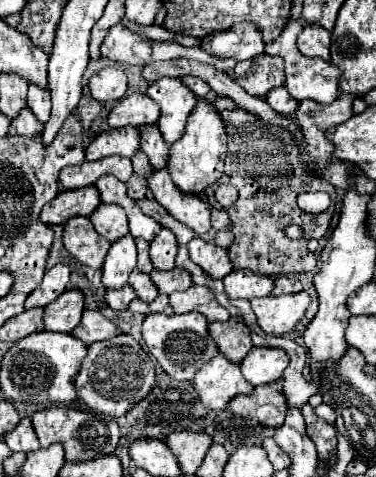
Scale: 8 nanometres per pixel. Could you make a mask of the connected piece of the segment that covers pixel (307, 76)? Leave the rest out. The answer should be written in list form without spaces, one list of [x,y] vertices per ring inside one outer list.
[[[289,20],[287,22],[287,28],[281,32],[279,40],[273,40],[271,44],[265,46],[265,52],[269,54],[281,54],[283,60],[285,60],[285,88],[289,90],[289,94],[295,98],[295,100],[305,100],[305,98],[311,98],[311,100],[317,100],[321,104],[331,104],[337,100],[339,96],[339,78],[341,78],[341,72],[337,66],[325,62],[325,60],[307,60],[305,56],[299,56],[299,50],[295,48],[295,40],[299,36],[299,32],[303,30],[301,22],[299,20]]]

